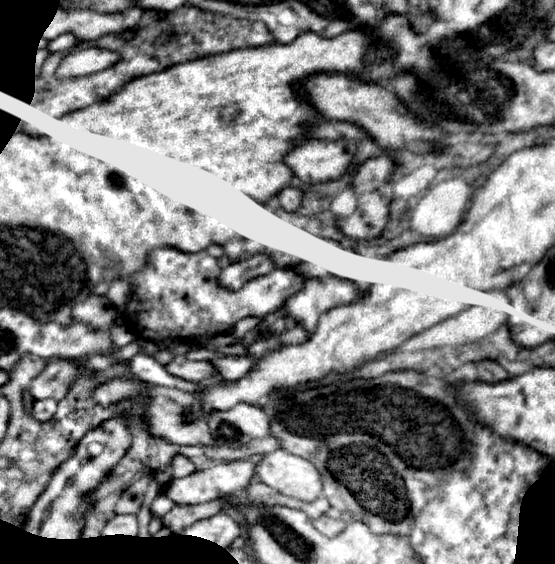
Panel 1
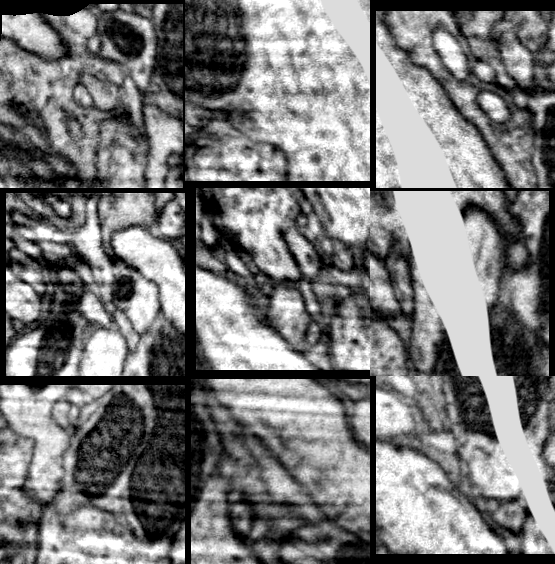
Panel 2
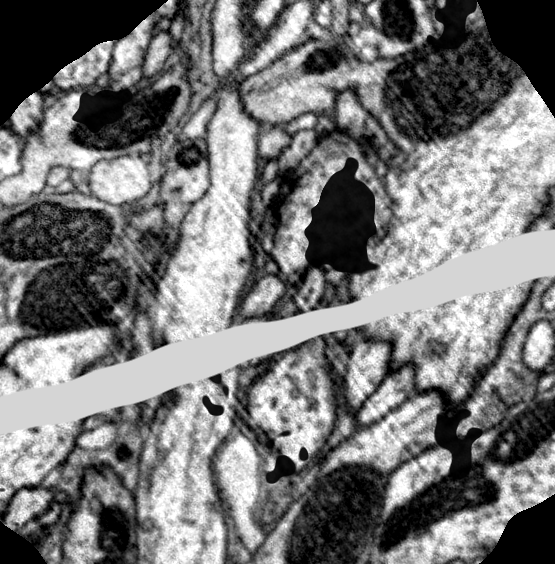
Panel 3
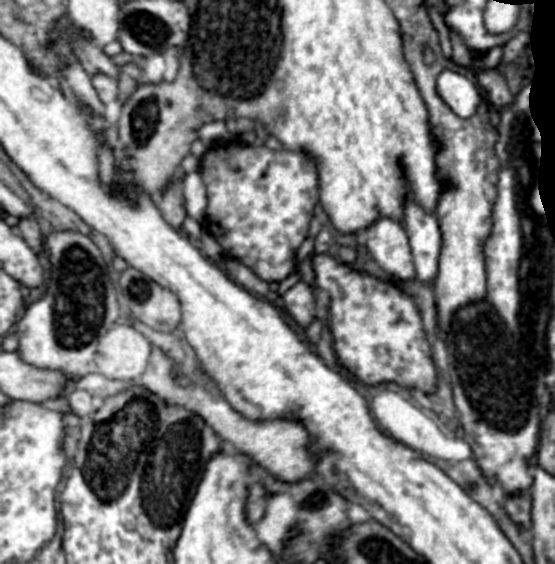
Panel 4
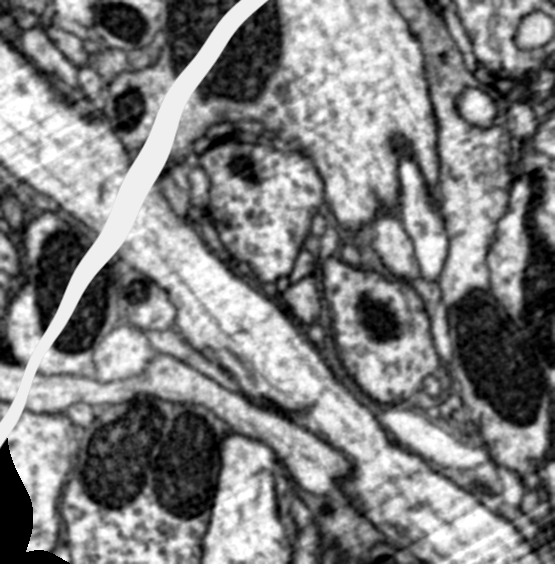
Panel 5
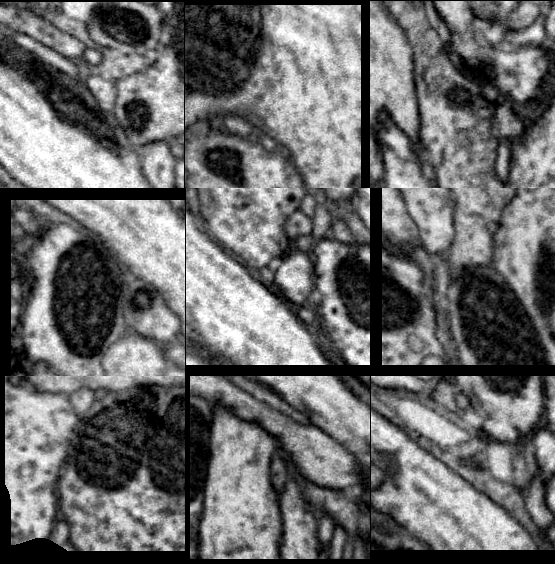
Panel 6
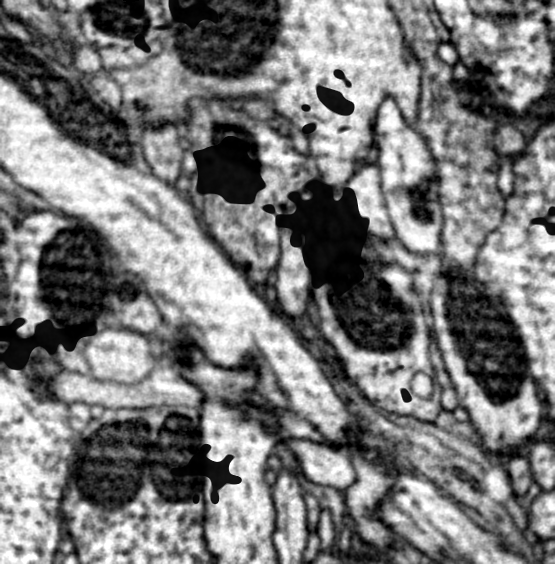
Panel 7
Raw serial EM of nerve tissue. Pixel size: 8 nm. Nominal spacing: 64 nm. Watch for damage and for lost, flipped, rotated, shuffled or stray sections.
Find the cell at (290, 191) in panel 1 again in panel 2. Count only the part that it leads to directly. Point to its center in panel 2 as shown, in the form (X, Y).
(343, 261)

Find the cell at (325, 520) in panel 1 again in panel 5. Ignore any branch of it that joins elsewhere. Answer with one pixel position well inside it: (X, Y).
(82, 414)

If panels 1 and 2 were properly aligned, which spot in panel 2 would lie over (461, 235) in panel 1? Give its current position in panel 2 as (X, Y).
(354, 451)

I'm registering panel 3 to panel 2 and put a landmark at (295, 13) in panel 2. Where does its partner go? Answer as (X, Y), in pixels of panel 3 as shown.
(513, 147)

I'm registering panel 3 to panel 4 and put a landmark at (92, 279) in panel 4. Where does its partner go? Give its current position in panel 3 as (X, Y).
(163, 117)

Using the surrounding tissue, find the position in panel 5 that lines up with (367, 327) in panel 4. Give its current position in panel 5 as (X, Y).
(374, 336)

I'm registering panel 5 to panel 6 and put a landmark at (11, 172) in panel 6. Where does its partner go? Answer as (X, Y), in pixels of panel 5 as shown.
(2, 164)

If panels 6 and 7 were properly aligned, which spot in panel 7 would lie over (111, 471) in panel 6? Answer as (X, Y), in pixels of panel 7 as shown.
(114, 488)

